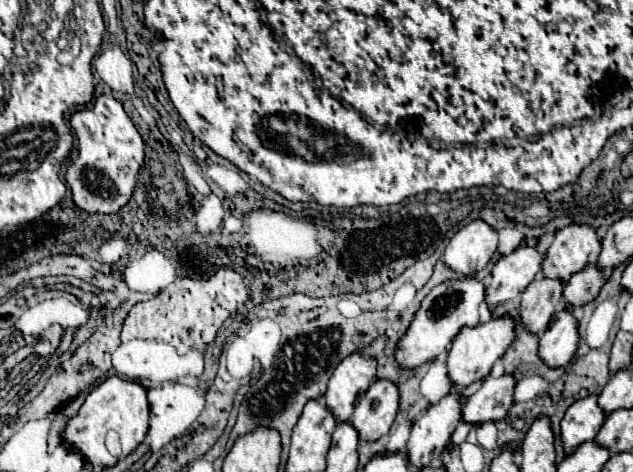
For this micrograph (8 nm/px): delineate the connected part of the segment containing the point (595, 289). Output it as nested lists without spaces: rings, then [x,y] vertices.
[[[598,265],[586,267],[586,271],[578,271],[578,275],[572,275],[570,283],[566,283],[564,287],[566,305],[578,307],[594,301],[604,283],[606,283],[606,273],[598,271]]]

